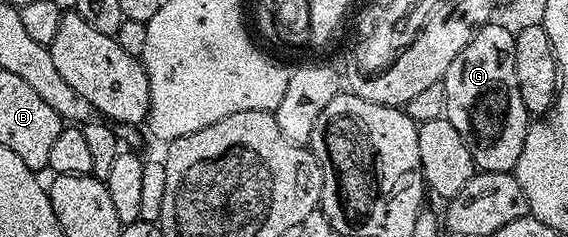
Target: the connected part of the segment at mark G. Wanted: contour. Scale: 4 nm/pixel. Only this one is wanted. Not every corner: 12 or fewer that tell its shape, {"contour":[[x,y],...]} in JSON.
{"contour":[[491,21],[442,80],[478,171],[513,172],[528,112],[515,32]]}

